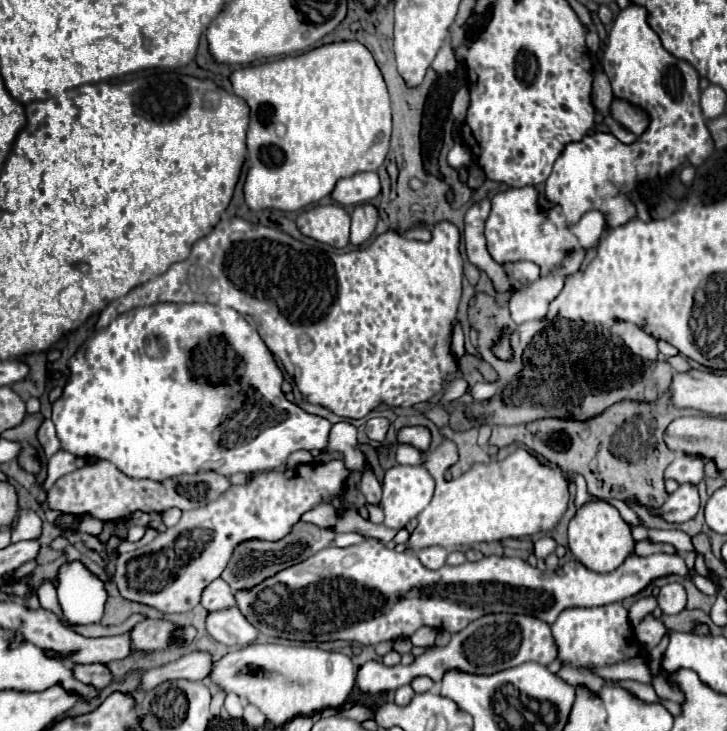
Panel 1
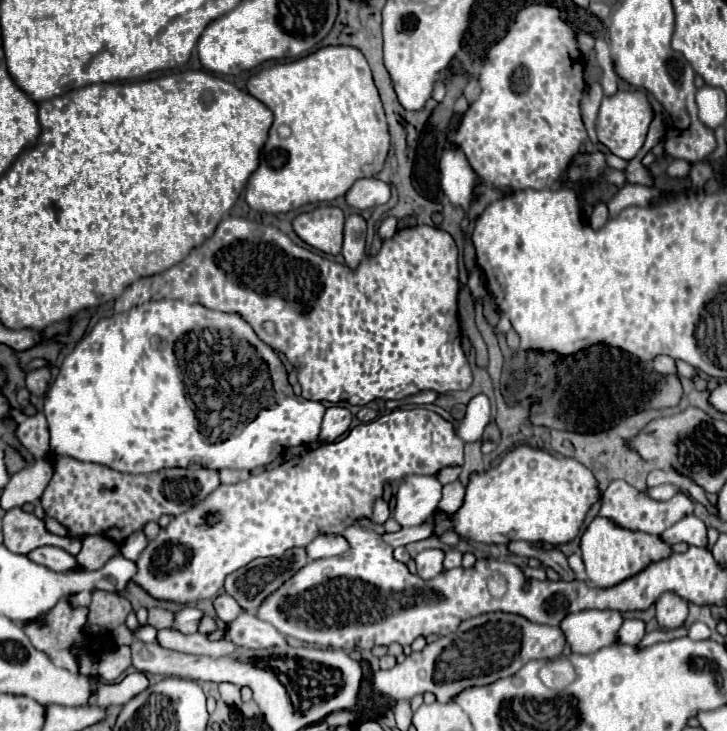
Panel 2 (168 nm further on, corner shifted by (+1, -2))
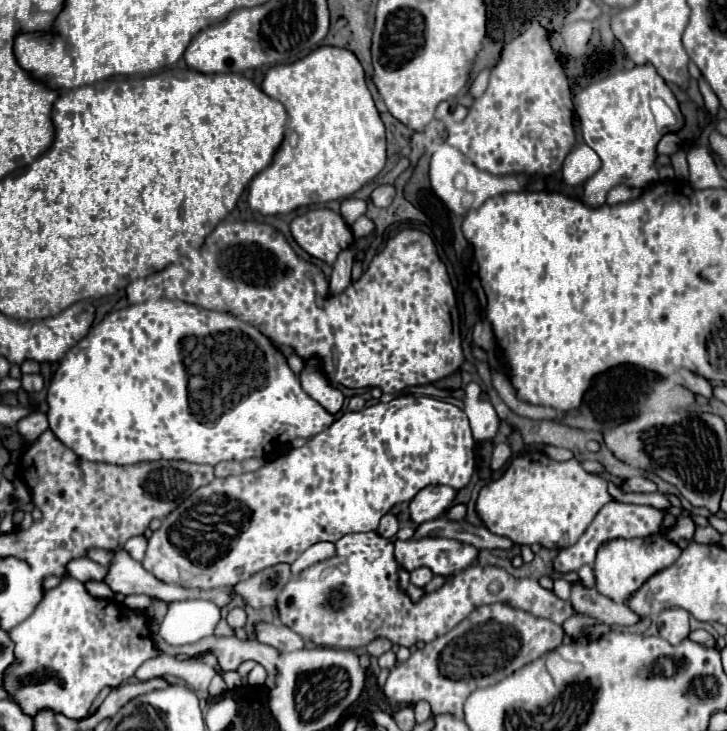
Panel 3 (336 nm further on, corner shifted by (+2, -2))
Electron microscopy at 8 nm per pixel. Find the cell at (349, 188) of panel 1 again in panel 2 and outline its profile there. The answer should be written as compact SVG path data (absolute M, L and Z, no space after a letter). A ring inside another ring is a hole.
M358 178L358 182L354 182L352 188L344 194L346 204L358 210L386 204L388 198L390 198L390 186L378 178Z

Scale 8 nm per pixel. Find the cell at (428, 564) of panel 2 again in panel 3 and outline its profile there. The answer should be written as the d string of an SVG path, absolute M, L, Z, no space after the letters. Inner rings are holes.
M417 568L417 570L411 572L411 584L419 586L419 588L423 588L425 584L429 584L431 578L433 578L433 572L429 568Z

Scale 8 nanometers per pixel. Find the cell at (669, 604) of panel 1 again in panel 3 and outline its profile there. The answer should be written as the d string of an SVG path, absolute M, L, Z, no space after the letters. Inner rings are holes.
M669 608L659 614L657 620L659 634L669 642L669 644L679 644L689 636L689 612L681 608Z

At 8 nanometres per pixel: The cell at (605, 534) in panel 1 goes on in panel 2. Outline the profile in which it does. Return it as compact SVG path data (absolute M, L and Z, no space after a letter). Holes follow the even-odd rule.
M596 516L584 530L584 534L580 538L580 550L582 550L582 560L586 566L588 580L596 588L614 586L634 574L638 574L650 562L662 560L672 554L670 546L664 544L658 536L642 534L636 530L618 530L618 526L614 526L614 522L606 522L606 518L602 518L602 516Z

